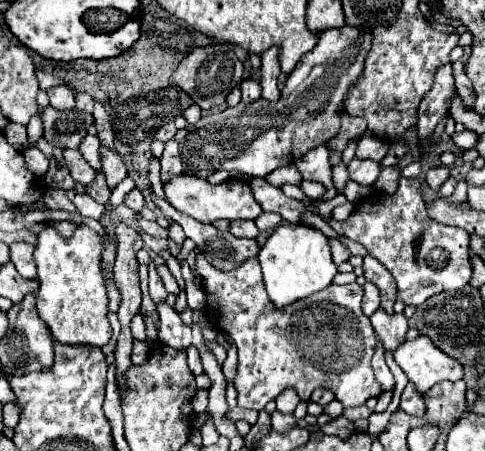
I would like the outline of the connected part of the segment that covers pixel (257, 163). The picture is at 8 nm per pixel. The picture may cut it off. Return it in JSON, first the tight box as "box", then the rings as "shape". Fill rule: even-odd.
{"box":[162,25,368,181],"shape":[[[350,25],[324,31],[316,47],[308,51],[286,77],[278,101],[272,103],[260,97],[248,105],[238,103],[222,113],[204,115],[198,123],[180,129],[174,139],[166,143],[162,153],[162,181],[180,173],[192,173],[206,179],[218,169],[242,171],[250,177],[266,177],[310,149],[324,145],[340,131],[338,113],[342,109],[342,99],[348,85],[362,73],[368,49],[368,31]]]}

